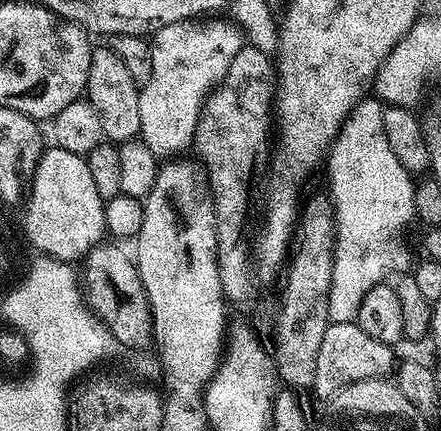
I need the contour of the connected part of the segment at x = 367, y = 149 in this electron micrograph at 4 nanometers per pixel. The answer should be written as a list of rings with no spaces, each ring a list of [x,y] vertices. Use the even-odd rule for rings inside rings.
[[[368,96],[347,117],[339,135],[331,144],[325,159],[325,171],[331,177],[329,201],[334,211],[334,252],[331,268],[331,287],[327,297],[327,316],[331,322],[353,322],[359,317],[361,300],[369,288],[380,285],[390,274],[398,275],[412,269],[411,250],[407,247],[407,229],[415,216],[415,187],[413,175],[393,156],[385,136],[384,103]]]

